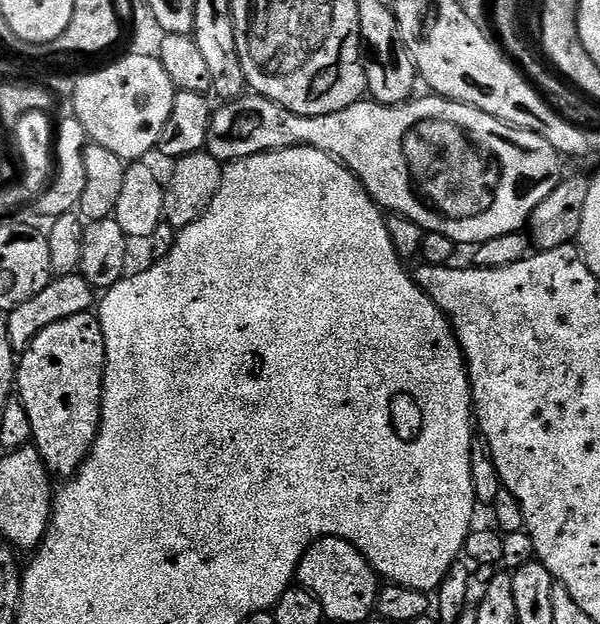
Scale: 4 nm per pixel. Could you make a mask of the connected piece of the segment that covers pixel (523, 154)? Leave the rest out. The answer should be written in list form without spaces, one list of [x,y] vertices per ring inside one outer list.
[[[258,96],[235,98],[232,102],[223,102],[220,105],[220,110],[218,107],[212,113],[211,128],[207,133],[205,150],[206,153],[213,155],[217,161],[226,164],[249,156],[264,154],[270,150],[284,150],[285,148],[297,148],[298,146],[317,148],[343,163],[355,175],[356,180],[367,189],[367,194],[375,201],[376,206],[391,214],[400,214],[409,220],[413,220],[413,224],[417,224],[428,234],[449,236],[449,240],[453,240],[457,244],[463,245],[464,242],[468,248],[474,248],[485,240],[497,240],[497,236],[520,233],[531,218],[533,208],[537,208],[537,204],[541,204],[541,200],[545,200],[545,196],[549,196],[549,192],[553,192],[557,188],[557,184],[562,182],[565,177],[565,171],[563,171],[564,159],[555,151],[553,144],[549,144],[549,140],[545,140],[533,132],[505,124],[469,104],[461,104],[438,96],[419,97],[412,97],[410,102],[402,102],[396,106],[386,106],[374,100],[354,102],[349,104],[349,108],[341,108],[341,112],[329,112],[329,116],[297,116],[297,112],[289,112],[289,108],[281,108],[281,104]]]

